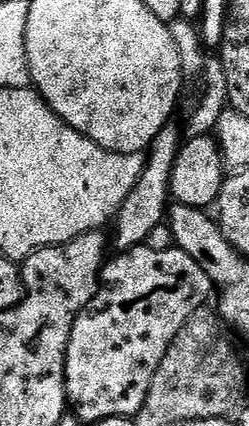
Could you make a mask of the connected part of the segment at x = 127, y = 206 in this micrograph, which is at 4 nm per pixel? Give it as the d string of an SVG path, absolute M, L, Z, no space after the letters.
M175 122L166 124L161 130L161 134L157 134L157 138L146 153L147 164L143 168L143 173L133 194L129 194L129 198L125 198L118 216L113 221L113 229L115 228L113 244L114 247L116 244L119 252L127 252L130 248L146 245L149 234L153 234L153 230L157 230L157 226L164 223L165 217L168 215L169 205L173 200L171 175L177 162L177 154L185 140L184 133L181 128L181 133L179 133L177 124Z

